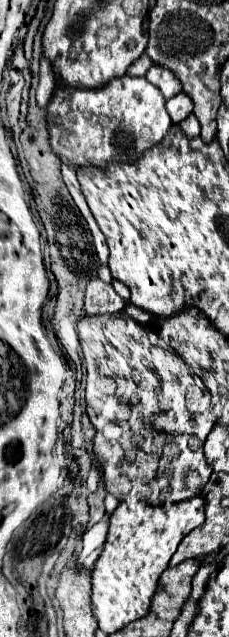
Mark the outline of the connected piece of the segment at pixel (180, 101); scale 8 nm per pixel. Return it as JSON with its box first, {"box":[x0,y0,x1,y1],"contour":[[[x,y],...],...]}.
{"box":[166,92,192,122],"contour":[[[180,92],[178,96],[174,96],[166,102],[166,108],[168,108],[172,122],[182,122],[186,116],[192,114],[192,100],[190,100],[188,94]]]}

